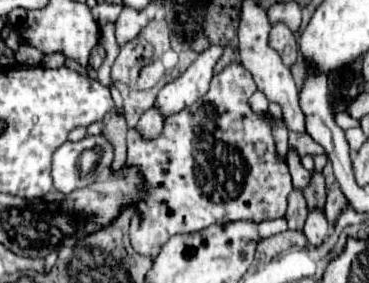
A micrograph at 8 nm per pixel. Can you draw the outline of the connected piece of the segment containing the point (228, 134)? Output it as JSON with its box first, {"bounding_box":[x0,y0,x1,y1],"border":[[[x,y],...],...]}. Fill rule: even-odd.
{"bounding_box":[126,62,292,256],"border":[[[232,62],[210,82],[210,90],[192,106],[166,116],[164,130],[158,138],[146,140],[136,128],[128,130],[128,158],[126,164],[138,164],[142,168],[144,180],[148,184],[142,204],[134,210],[130,224],[130,240],[136,252],[158,256],[162,246],[174,234],[198,232],[214,222],[230,220],[254,220],[262,222],[266,218],[280,218],[288,208],[288,194],[292,192],[292,178],[284,160],[278,158],[274,140],[272,114],[256,114],[248,100],[256,92],[256,84],[250,72],[240,64]]]}

